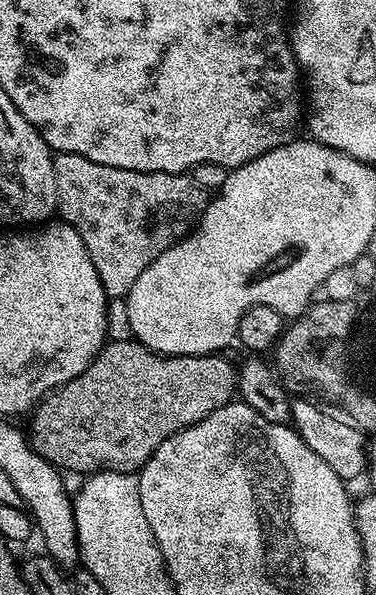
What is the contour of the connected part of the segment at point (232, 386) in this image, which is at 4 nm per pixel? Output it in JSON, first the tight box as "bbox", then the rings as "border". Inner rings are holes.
{"bbox":[30,339,237,474],"border":[[[135,339],[109,340],[82,375],[49,393],[36,406],[30,417],[30,444],[51,465],[69,474],[136,473],[143,469],[150,455],[166,443],[166,439],[198,424],[237,396],[237,370],[237,366],[232,366],[224,355],[166,357],[163,353],[147,349]]]}

